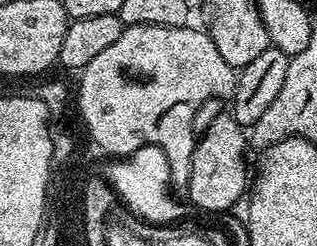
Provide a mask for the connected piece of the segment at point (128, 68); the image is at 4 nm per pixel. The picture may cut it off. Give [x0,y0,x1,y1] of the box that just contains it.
[77,25,237,189]

